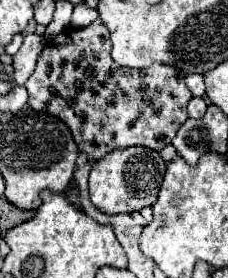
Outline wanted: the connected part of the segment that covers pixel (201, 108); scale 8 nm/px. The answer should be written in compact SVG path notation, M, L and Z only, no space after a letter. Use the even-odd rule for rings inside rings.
M192 97L190 103L188 103L188 115L194 117L194 119L200 119L204 113L206 113L206 101L204 99L198 99L198 97Z

